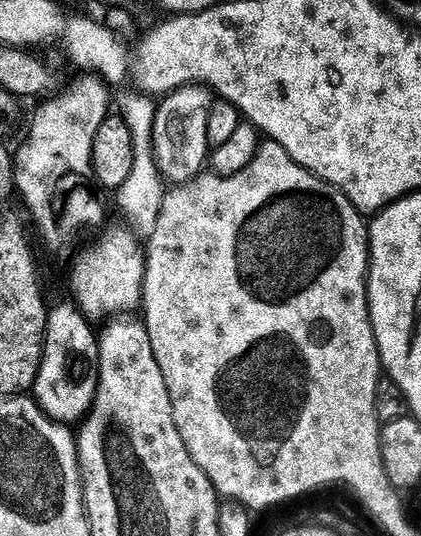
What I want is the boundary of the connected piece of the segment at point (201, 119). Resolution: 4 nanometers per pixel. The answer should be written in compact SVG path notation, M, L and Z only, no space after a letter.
M203 85L179 87L158 100L153 123L153 153L164 184L185 183L204 174L212 150L207 135L212 102L212 92Z

